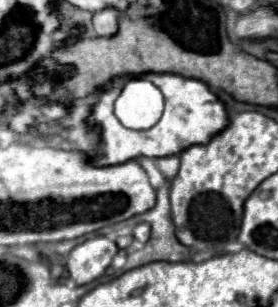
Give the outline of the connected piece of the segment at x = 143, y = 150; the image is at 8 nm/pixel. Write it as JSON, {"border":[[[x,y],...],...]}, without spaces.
{"border":[[[161,74],[161,92],[165,96],[163,116],[149,130],[129,130],[113,114],[113,102],[123,82],[125,82],[123,78],[113,78],[107,84],[107,88],[99,92],[99,100],[95,102],[87,118],[89,128],[101,128],[101,144],[93,154],[89,154],[91,164],[113,166],[113,164],[123,164],[127,160],[137,160],[137,158],[165,158],[165,156],[181,154],[185,148],[193,144],[209,142],[209,138],[215,132],[221,132],[227,126],[225,106],[209,90],[205,82],[183,78],[177,74]]]}

